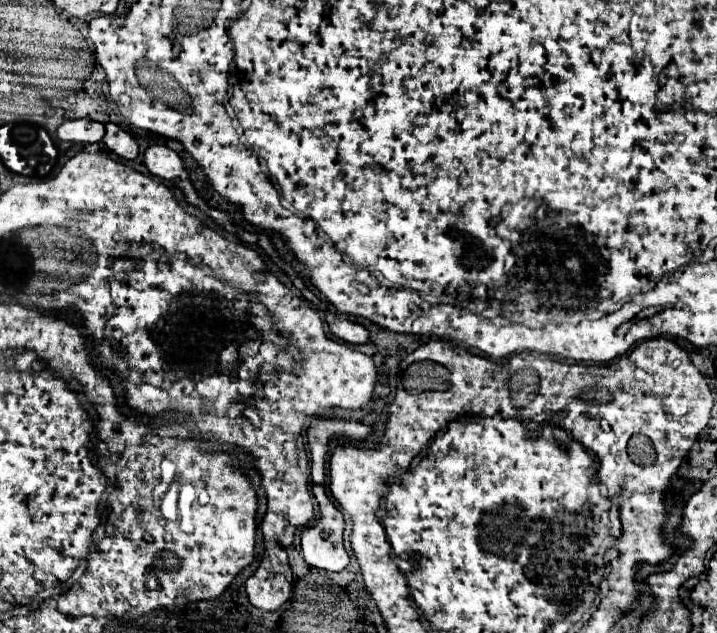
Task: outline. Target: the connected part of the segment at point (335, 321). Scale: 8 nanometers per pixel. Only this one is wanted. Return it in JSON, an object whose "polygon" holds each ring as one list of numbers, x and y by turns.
{"polygon":[[326,313,326,317,328,317,328,325,330,325,330,331,338,337,338,339,342,339,342,341,346,341,346,343,368,343,368,331,360,325,360,323,356,323,356,321,350,321,350,319,340,319,338,315,332,315,332,313]]}

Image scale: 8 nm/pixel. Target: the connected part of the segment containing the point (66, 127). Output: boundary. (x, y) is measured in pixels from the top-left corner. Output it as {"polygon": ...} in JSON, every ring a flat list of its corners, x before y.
{"polygon":[[72,119,58,127,58,139,70,143,98,143,104,137,104,125,92,119]]}

